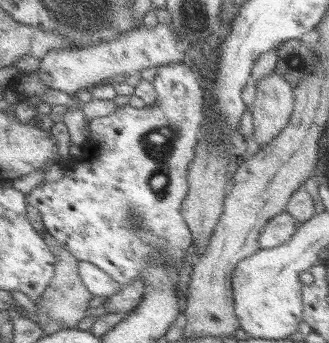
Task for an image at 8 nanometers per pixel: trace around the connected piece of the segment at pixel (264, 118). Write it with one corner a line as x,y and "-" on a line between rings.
278,72
264,76
254,87
255,99
248,108
253,126
250,140
260,148
269,144
287,124
292,111
293,95
292,86

